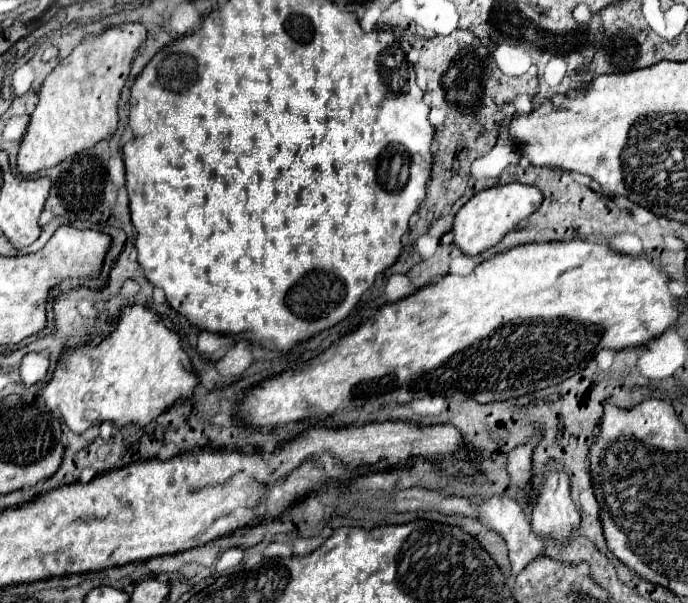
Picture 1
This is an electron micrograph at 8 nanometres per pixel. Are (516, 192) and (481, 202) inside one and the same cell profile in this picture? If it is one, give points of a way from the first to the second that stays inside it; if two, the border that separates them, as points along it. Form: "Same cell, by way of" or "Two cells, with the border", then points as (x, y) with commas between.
Same cell, by way of (512, 198)

